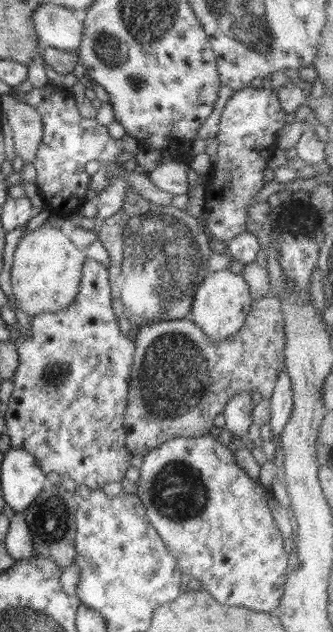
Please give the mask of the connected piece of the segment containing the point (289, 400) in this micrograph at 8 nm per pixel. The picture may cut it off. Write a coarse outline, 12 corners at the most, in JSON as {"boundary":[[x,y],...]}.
{"boundary":[[284,369],[270,398],[272,440],[286,427],[293,407],[293,390]]}

